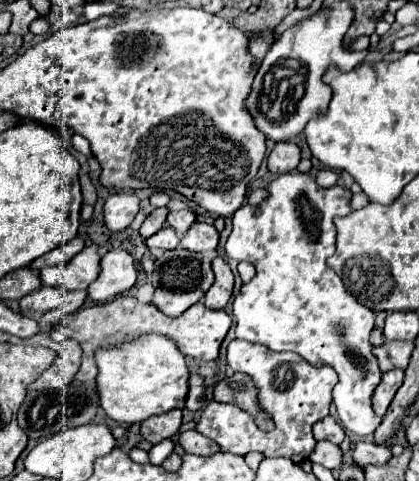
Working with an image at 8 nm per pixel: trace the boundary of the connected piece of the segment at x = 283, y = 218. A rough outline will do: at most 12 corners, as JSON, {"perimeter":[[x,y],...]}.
{"perimeter":[[298,171],[233,215],[235,335],[339,373],[371,437],[375,313],[327,267],[353,193]]}

